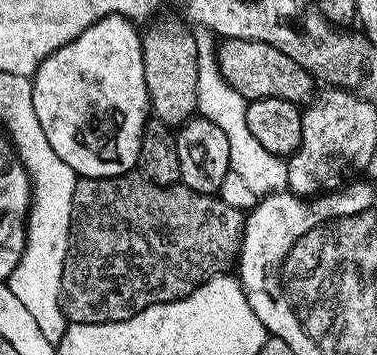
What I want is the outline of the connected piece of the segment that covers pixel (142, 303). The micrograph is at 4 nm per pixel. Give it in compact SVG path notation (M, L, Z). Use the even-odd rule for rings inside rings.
M139 172L131 174L119 174L113 178L81 178L77 177L74 188L74 200L72 201L72 237L68 239L68 251L64 261L62 272L62 284L60 285L60 307L68 322L81 322L82 324L94 324L95 322L117 322L126 320L154 304L173 302L180 295L185 294L189 287L202 281L202 276L207 276L208 264L212 262L212 254L218 250L214 246L221 246L227 251L229 246L238 246L244 236L244 226L247 222L245 211L238 208L230 208L230 204L223 202L215 194L199 194L183 184L175 186L159 186L150 180L146 180Z

